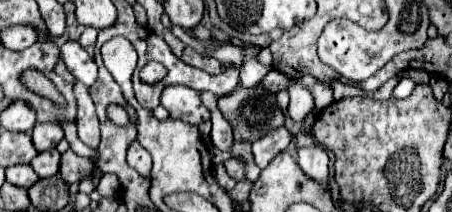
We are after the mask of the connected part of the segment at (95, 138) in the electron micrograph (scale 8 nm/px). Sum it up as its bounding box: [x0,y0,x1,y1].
[75,82,99,148]

